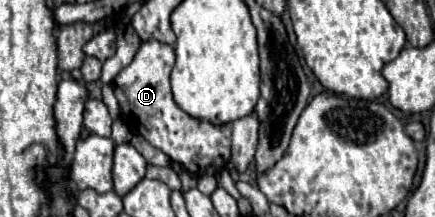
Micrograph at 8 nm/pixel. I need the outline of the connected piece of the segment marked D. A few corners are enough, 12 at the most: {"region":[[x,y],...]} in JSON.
{"region":[[142,42],[114,78],[122,120],[194,176],[230,160],[232,126],[172,98],[174,48]]}

